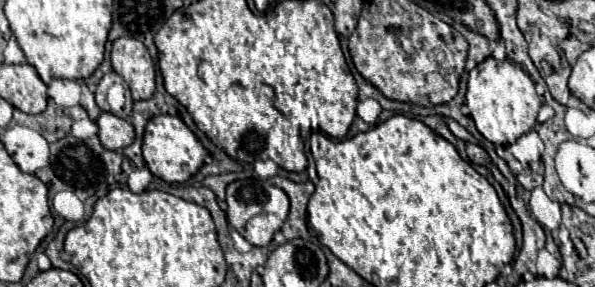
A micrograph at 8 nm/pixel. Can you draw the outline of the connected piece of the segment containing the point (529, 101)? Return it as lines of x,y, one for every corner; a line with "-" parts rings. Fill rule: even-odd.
488,57
470,71
466,105
470,109
470,117
474,119
478,131
488,141
492,141
494,145
510,145
520,135
536,127
536,117
542,101
536,95
534,83
528,73
518,69
508,59
496,61
494,57

